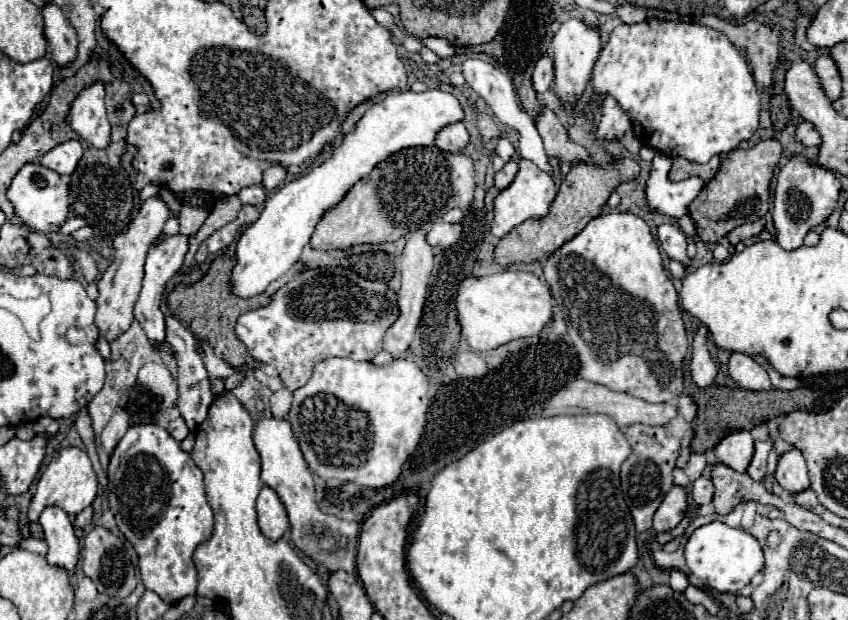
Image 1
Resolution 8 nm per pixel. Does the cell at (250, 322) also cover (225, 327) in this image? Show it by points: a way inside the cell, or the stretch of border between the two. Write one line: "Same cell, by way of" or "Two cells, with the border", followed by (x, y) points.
Two cells, with the border (264, 367), (264, 363), (257, 361), (249, 353), (247, 346), (237, 337), (235, 327), (241, 315), (269, 305), (272, 301), (272, 296)

